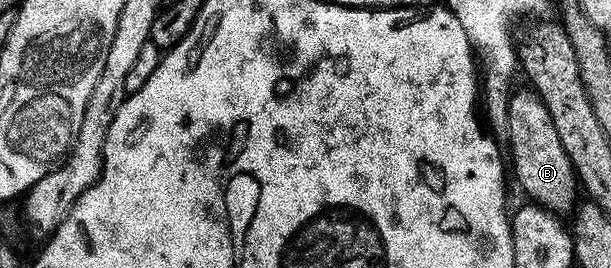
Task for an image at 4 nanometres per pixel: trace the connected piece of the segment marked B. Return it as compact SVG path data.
M518 90L513 91L511 96L508 97L508 106L509 106L509 116L510 116L510 136L507 142L506 148L507 151L512 151L512 164L510 160L510 168L516 171L516 180L520 183L520 188L525 192L527 199L529 201L535 202L540 205L541 208L545 208L547 212L555 212L557 214L565 214L564 212L571 213L573 209L577 207L578 199L576 200L576 192L578 193L578 181L577 175L572 167L571 160L566 154L566 150L563 149L562 141L558 138L557 127L554 126L554 118L550 116L550 110L547 109L547 106L540 100L540 95L537 94L535 90L527 90L528 92L518 92Z

